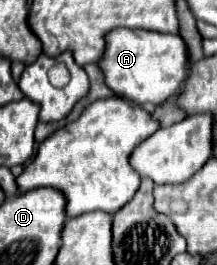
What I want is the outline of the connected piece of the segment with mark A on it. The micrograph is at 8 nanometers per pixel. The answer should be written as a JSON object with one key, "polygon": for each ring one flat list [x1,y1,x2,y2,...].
{"polygon":[[112,29,106,35,106,53,100,61,100,69,108,87,124,99,136,99,158,105,170,99,178,87,190,77,190,61,186,43,180,35,142,31,142,29]]}

